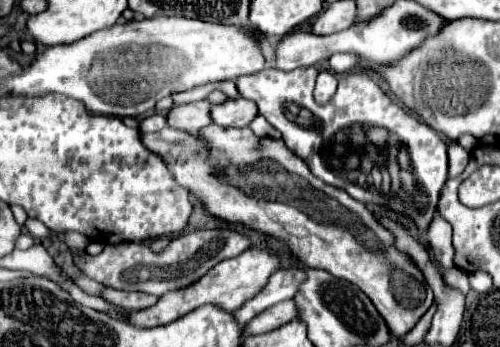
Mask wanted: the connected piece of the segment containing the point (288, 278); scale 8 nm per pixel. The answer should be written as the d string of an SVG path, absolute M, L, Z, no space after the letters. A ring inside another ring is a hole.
M294 268L276 270L270 276L270 280L266 282L266 288L262 288L262 292L258 292L254 298L246 300L246 304L242 304L242 308L232 312L234 320L238 324L246 324L254 316L264 312L266 308L270 308L282 300L290 300L298 292L298 284L302 284L302 280L304 280L304 272L300 272L300 270L294 270Z

